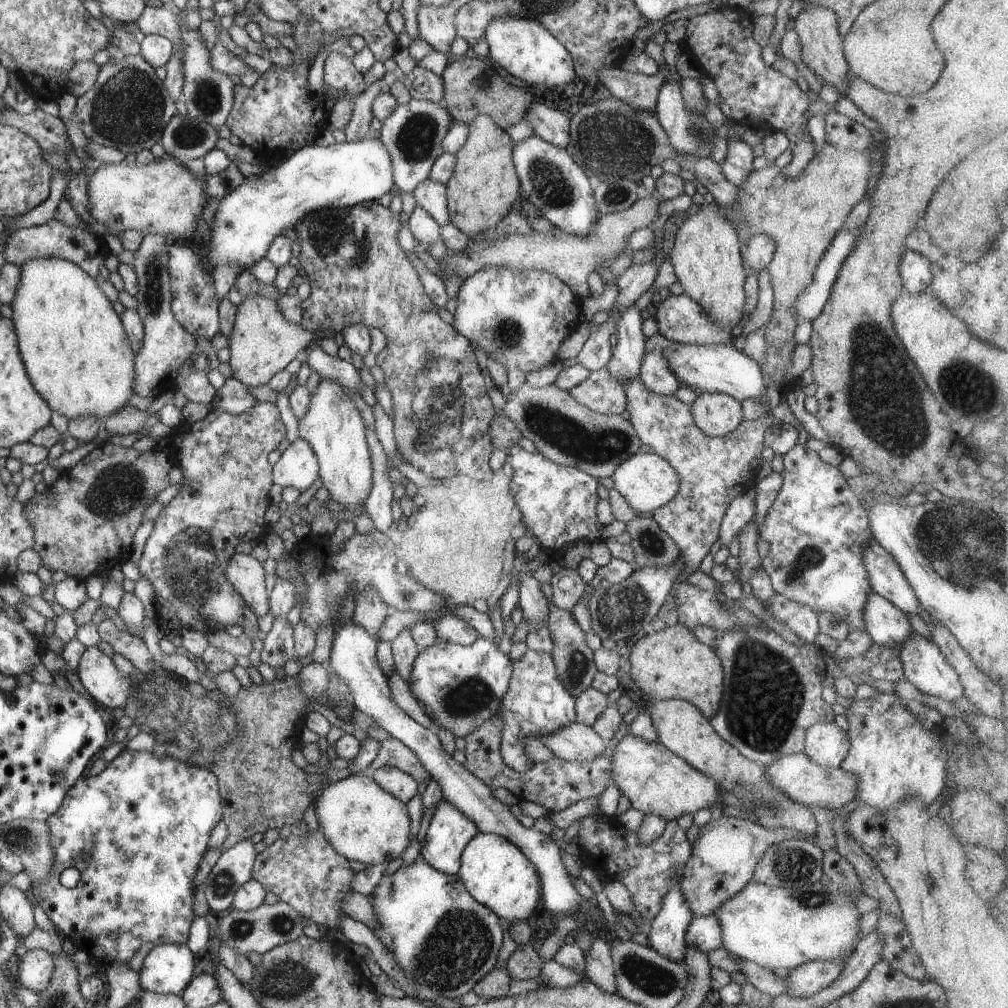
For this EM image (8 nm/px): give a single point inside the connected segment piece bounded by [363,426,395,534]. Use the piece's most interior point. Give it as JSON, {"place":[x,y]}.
{"place":[378,505]}

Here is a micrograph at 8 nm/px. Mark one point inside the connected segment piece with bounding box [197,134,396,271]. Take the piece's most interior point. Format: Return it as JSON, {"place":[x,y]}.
{"place":[262,207]}

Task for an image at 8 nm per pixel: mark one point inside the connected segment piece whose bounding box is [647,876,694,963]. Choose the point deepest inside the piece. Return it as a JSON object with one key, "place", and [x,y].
{"place":[668,931]}

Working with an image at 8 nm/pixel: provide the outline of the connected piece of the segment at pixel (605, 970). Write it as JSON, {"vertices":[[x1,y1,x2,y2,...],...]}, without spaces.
{"vertices":[[595,933,592,946,586,950,586,978,600,986,608,994,618,994,616,988,616,970,612,959,612,950,608,942,599,939]]}

